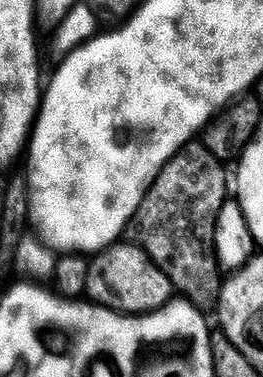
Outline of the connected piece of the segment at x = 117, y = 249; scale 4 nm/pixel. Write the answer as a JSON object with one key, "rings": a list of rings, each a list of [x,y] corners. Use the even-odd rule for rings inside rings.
{"rings":[[[118,242],[104,252],[96,253],[89,260],[87,290],[85,296],[102,308],[110,308],[131,316],[140,316],[146,312],[157,312],[174,299],[175,289],[171,278],[152,260],[136,242]]]}

